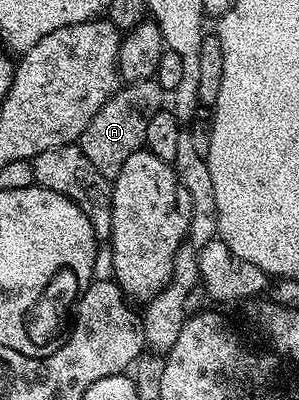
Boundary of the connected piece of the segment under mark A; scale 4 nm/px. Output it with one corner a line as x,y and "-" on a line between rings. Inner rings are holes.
157,78
145,79
139,83
127,83
119,86
113,97
103,105
100,113
92,117
88,129
84,129
80,146
84,157
104,173
104,177
113,181
120,173
124,161
132,157
132,153
143,150
146,145
148,121
152,121
155,113
163,110
164,92

